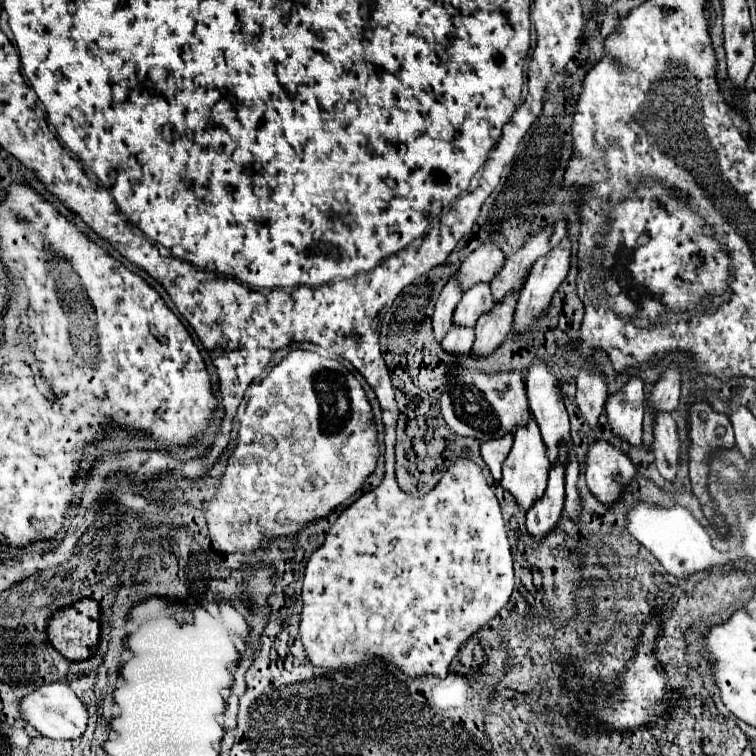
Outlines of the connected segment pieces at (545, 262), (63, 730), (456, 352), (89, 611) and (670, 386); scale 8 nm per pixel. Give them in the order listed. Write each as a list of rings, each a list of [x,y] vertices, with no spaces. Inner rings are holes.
[[[564,238],[552,252],[548,252],[534,264],[518,296],[512,328],[514,334],[526,332],[532,326],[532,322],[544,314],[544,310],[550,306],[554,292],[564,282],[568,268],[570,268],[570,240]]]
[[[54,682],[54,684],[44,684],[36,688],[32,694],[20,700],[20,710],[22,716],[42,734],[48,738],[58,738],[58,740],[72,740],[80,738],[88,726],[88,710],[82,704],[82,700],[74,694],[74,690],[68,686],[68,682]]]
[[[452,326],[452,330],[446,334],[442,342],[442,350],[460,358],[470,354],[472,342],[474,342],[474,330],[468,330],[464,326]]]
[[[80,600],[52,616],[48,626],[52,646],[70,662],[82,662],[96,654],[100,640],[100,604]]]
[[[670,366],[660,382],[646,396],[646,414],[644,414],[644,446],[652,448],[654,442],[654,416],[658,412],[674,412],[680,398],[680,372],[676,366]]]

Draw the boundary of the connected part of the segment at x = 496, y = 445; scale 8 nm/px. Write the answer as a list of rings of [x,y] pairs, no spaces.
[[[512,434],[504,436],[504,438],[500,438],[500,440],[494,440],[494,442],[484,442],[482,448],[480,448],[482,460],[484,460],[486,466],[490,468],[490,474],[492,474],[492,478],[494,478],[496,482],[500,480],[502,462],[506,460],[510,448],[512,448]]]

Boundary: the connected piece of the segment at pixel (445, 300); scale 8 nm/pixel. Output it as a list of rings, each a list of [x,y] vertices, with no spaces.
[[[452,276],[452,280],[444,286],[444,290],[436,302],[434,314],[432,314],[432,330],[434,330],[434,338],[438,342],[442,342],[444,334],[450,330],[452,314],[454,314],[456,304],[460,302],[460,298],[462,298],[460,286],[456,286],[456,276]]]

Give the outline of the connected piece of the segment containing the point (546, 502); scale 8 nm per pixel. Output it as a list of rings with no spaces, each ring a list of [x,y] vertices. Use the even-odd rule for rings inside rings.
[[[560,446],[560,462],[550,468],[548,476],[548,488],[544,492],[544,498],[532,506],[526,514],[526,530],[532,538],[542,540],[546,538],[558,524],[562,516],[564,506],[564,468],[562,462],[566,458],[566,446]]]

